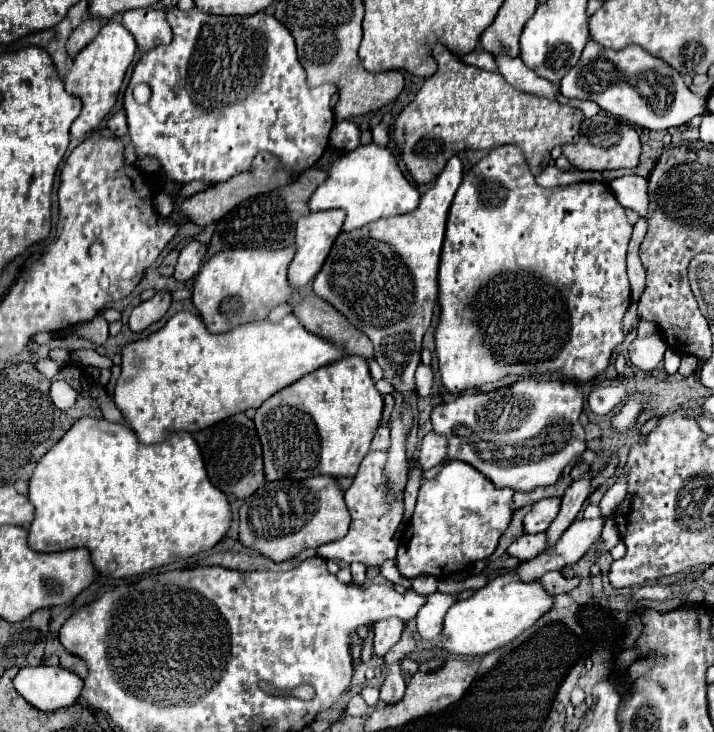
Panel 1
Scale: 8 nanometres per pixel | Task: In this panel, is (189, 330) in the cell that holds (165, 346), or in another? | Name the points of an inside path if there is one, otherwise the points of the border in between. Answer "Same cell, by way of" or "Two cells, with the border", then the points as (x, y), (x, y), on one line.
Same cell, by way of (165, 344)

